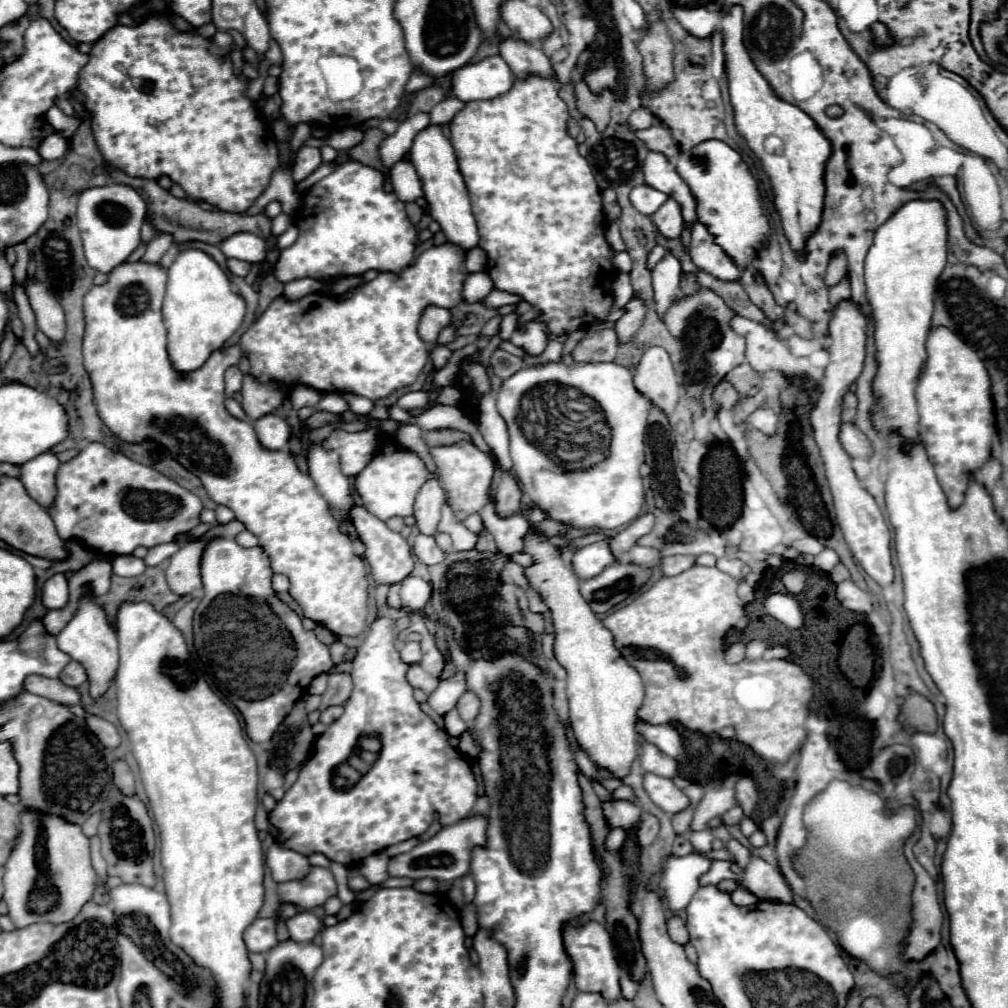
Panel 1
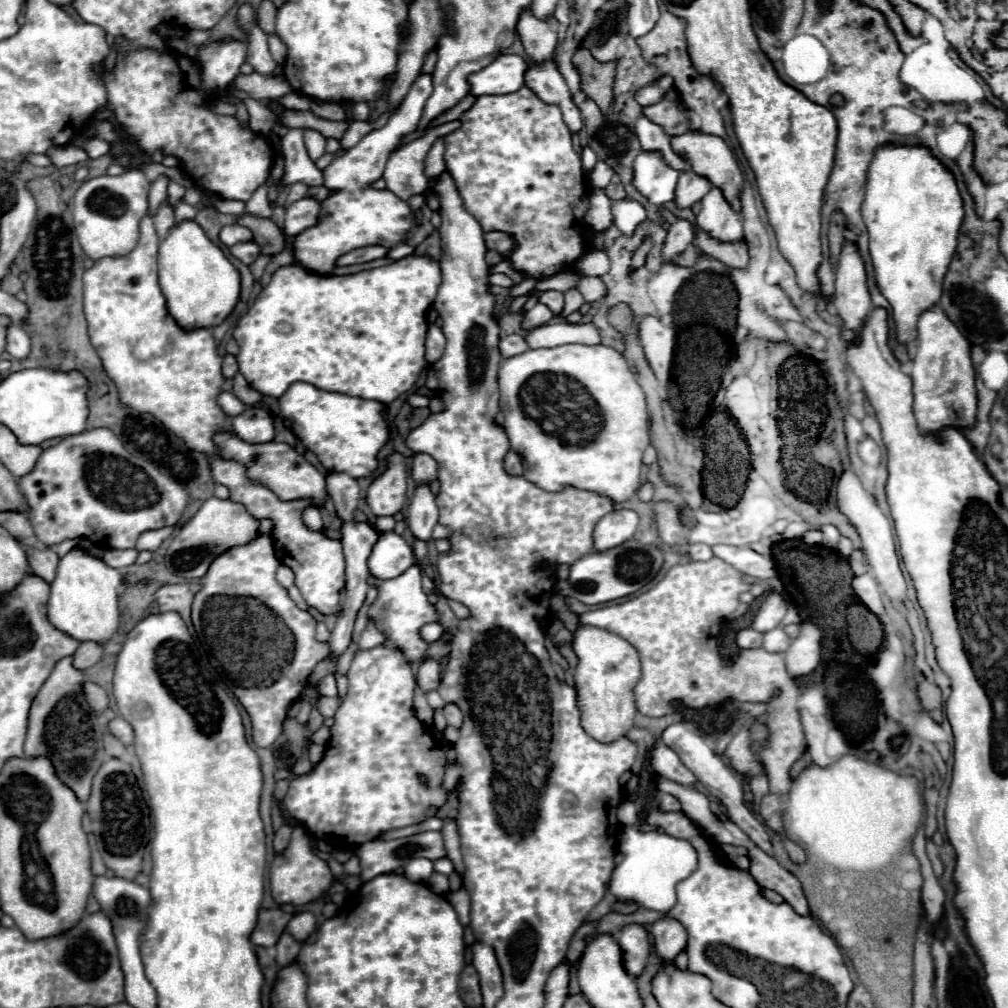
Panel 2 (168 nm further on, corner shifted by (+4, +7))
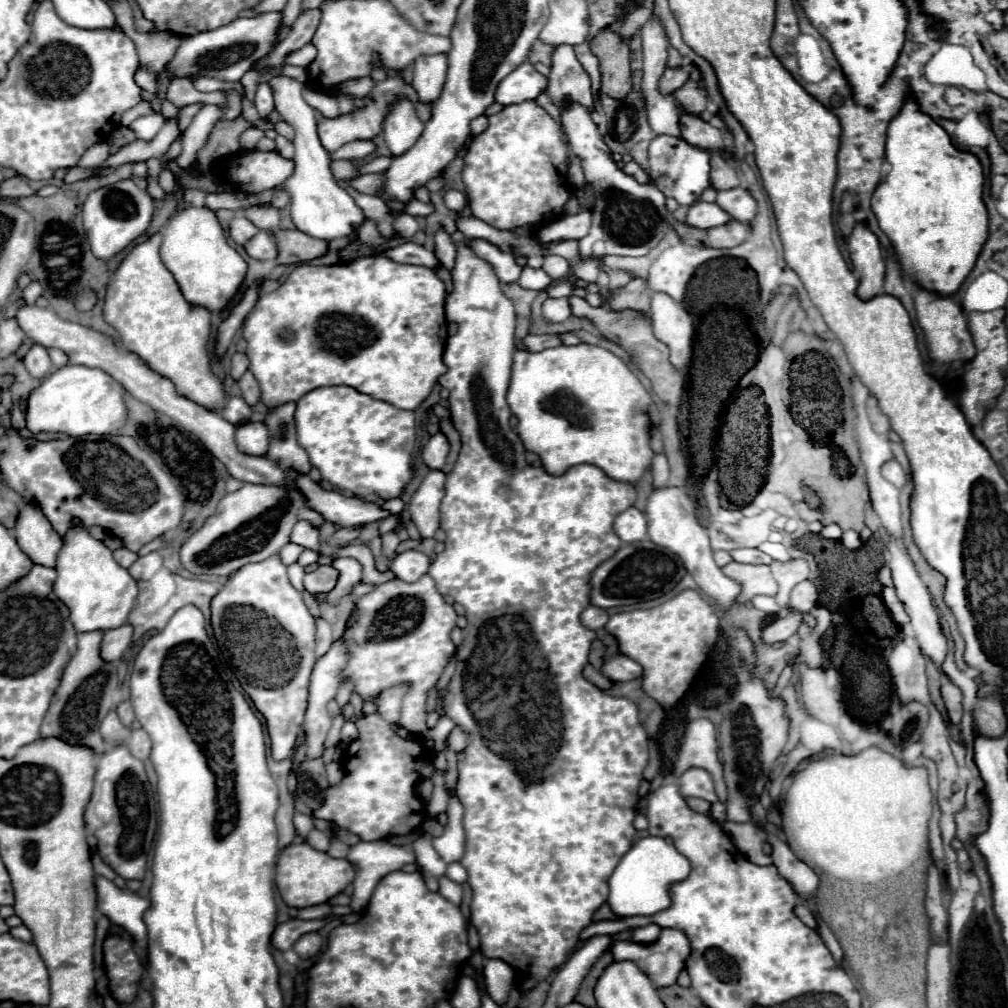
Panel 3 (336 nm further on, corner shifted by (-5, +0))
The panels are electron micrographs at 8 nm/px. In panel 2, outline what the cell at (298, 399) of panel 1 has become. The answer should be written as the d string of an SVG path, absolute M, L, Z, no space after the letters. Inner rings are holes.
M294 382L286 394L278 398L280 402L280 412L286 420L290 420L290 428L294 436L304 444L306 450L314 452L320 460L320 464L328 472L346 472L352 478L366 478L372 476L378 470L378 452L388 440L388 424L384 418L386 404L374 402L374 400L364 400L364 398L354 398L338 392L326 392L318 390L316 386L310 386L308 382Z

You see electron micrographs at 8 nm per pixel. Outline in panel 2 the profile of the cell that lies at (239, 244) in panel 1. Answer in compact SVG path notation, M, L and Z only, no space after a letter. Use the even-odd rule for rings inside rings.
M228 224L222 228L220 232L220 240L226 244L226 246L234 246L238 242L246 242L246 240L252 240L252 234L248 228L240 226L240 224Z

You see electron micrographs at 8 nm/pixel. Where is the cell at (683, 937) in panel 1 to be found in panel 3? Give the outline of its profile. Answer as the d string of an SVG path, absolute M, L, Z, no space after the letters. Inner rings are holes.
M661 929L661 937L653 945L619 941L613 945L611 953L615 961L635 961L639 969L643 969L643 973L659 987L673 985L677 981L677 975L691 953L691 943L679 929Z

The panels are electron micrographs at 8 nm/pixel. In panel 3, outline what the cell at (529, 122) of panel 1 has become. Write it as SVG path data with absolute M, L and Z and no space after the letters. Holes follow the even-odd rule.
M523 101L519 105L507 105L503 111L495 113L489 117L489 125L483 133L475 135L469 149L467 149L467 155L465 155L465 165L463 165L463 183L465 183L465 191L467 191L467 199L469 199L469 209L473 213L473 217L497 227L497 229L517 229L517 227L531 227L531 233L537 233L545 223L551 223L555 219L559 219L563 213L565 213L565 205L567 201L571 199L571 187L567 185L567 177L569 177L569 161L571 161L571 153L569 153L569 143L563 135L563 129L561 129L561 123L555 121L543 107L539 107L535 101Z

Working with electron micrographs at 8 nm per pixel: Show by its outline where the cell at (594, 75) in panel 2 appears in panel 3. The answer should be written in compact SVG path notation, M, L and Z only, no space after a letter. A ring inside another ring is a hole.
M603 29L591 39L591 51L599 59L601 71L601 93L623 101L631 91L631 67L629 67L629 47L617 33Z

